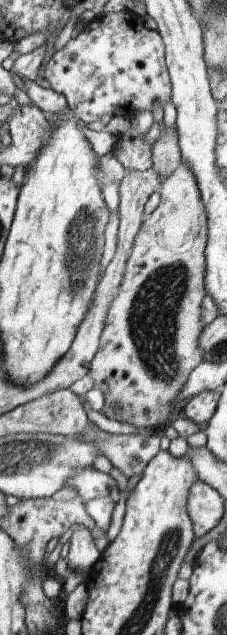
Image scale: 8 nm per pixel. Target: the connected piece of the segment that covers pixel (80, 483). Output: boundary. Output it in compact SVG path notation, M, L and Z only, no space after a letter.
M81 468L73 478L65 482L65 486L75 488L77 494L84 501L88 501L99 496L109 496L109 488L117 484L109 474L99 471L97 468Z

